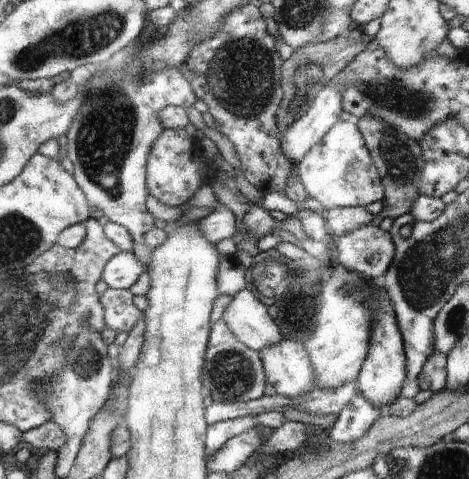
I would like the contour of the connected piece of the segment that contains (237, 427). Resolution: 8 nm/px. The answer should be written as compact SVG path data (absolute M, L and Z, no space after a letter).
M248 414L242 418L228 419L215 424L208 425L204 434L204 460L212 460L216 450L224 446L229 439L235 438L250 430L250 428L259 427L255 414Z

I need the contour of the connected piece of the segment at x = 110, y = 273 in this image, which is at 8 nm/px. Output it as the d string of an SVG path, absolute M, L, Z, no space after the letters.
M119 252L104 268L104 282L114 289L129 290L145 272L142 262L133 252Z

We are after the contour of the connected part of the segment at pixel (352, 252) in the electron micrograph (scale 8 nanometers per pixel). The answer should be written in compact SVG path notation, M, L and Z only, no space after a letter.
M362 226L335 241L337 263L374 281L380 281L394 260L392 236L376 226Z

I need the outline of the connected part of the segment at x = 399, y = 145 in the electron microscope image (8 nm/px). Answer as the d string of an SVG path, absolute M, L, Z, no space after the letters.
M366 114L358 120L357 128L362 132L362 140L370 152L371 163L376 166L382 184L384 184L384 207L380 213L382 218L390 217L396 219L402 214L410 213L412 204L418 198L418 188L420 188L420 172L422 172L422 156L420 147L412 138L402 134L400 130L388 128L384 120Z

